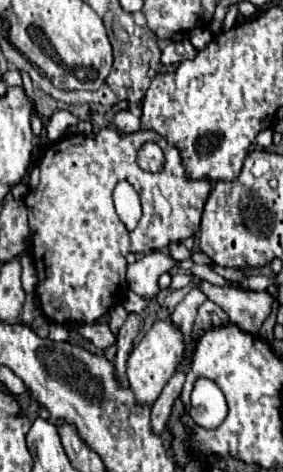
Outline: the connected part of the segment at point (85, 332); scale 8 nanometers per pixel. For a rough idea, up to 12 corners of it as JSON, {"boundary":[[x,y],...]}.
{"boundary":[[108,324],[78,326],[96,348],[108,348],[116,336]]}

